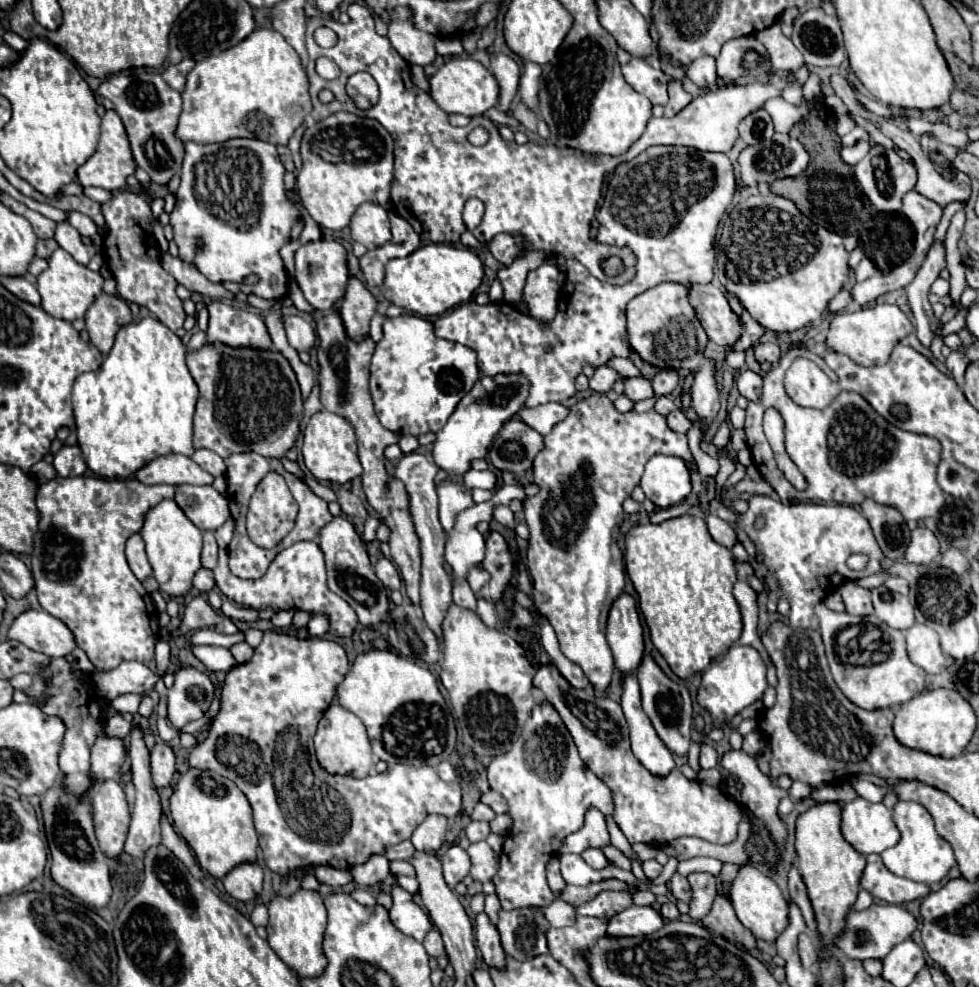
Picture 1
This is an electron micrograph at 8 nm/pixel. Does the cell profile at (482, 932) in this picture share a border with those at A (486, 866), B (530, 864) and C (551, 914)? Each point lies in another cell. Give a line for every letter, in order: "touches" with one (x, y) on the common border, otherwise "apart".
A: apart
B: apart
C: apart

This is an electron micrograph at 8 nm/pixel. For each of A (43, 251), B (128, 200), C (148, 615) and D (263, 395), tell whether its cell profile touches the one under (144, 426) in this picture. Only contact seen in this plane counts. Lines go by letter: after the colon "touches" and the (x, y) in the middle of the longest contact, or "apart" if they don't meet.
A: apart
B: touches (165, 325)
C: touches (115, 478)
D: touches (196, 400)

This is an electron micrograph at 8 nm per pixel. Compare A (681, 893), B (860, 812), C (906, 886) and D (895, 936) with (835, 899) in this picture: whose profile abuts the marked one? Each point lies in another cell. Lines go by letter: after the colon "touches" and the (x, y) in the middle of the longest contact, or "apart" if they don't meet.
A: apart
B: touches (844, 836)
C: touches (862, 872)
D: touches (841, 929)

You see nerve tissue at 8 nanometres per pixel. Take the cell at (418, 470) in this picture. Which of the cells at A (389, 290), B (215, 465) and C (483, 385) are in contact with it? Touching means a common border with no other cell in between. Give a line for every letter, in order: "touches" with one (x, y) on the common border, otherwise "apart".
A: apart
B: apart
C: touches (434, 461)

